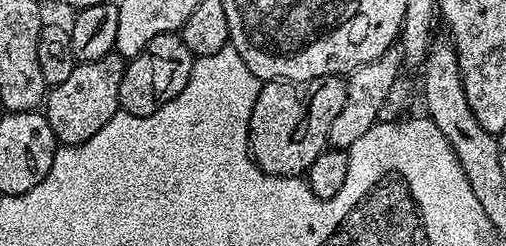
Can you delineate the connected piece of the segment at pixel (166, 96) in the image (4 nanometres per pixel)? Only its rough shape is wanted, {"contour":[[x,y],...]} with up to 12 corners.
{"contour":[[179,34],[127,60],[122,110],[152,115],[184,94],[194,57]]}

